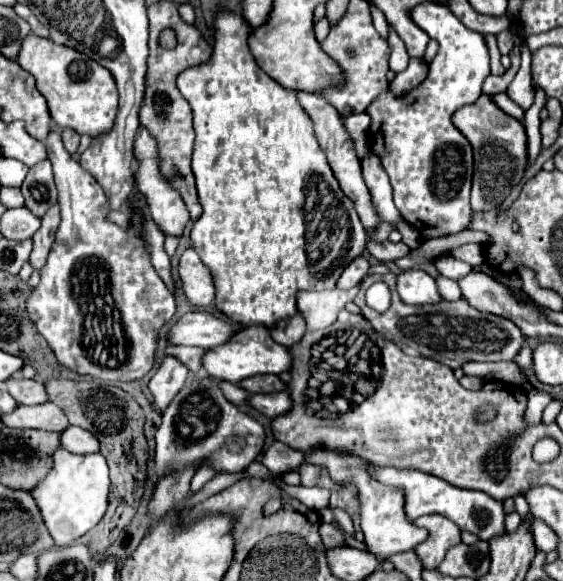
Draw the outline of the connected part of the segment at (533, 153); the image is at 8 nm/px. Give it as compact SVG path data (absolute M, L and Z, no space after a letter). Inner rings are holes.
M536 88L536 100L532 104L532 108L526 112L526 118L524 118L524 126L526 126L526 134L528 134L528 158L530 158L530 164L536 160L536 156L540 154L542 150L542 144L540 144L540 110L542 106L546 104L546 94Z

